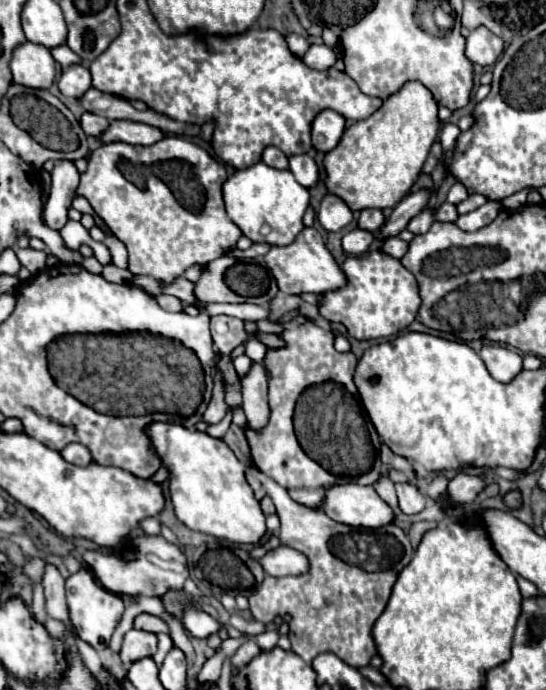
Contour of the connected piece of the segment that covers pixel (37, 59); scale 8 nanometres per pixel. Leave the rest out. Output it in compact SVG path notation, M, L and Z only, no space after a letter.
M30 40L22 42L12 52L10 70L14 82L28 88L50 88L54 82L54 58L48 48L42 44L30 44Z

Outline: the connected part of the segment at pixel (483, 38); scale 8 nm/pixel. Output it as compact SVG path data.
M476 28L466 38L466 56L480 66L492 66L504 50L502 38L494 36L488 28Z

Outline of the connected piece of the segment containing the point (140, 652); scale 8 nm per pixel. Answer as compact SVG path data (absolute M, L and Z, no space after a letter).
M136 628L124 634L124 642L120 650L120 658L124 666L130 666L132 662L142 660L146 656L154 656L154 654L156 654L156 634L136 630Z

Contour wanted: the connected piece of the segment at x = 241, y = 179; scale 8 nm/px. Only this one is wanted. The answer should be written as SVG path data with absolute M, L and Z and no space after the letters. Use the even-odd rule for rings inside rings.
M262 160L252 164L250 168L238 170L222 186L226 212L230 220L248 236L252 242L268 242L286 246L292 244L298 232L304 228L302 216L308 208L310 194L304 186L300 186L290 170L270 168Z

